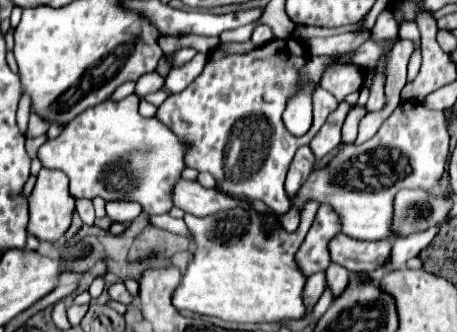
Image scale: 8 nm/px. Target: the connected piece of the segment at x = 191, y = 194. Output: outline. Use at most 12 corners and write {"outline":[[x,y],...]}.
{"outline":[[180,179],[172,203],[196,217],[244,205],[198,181]]}

